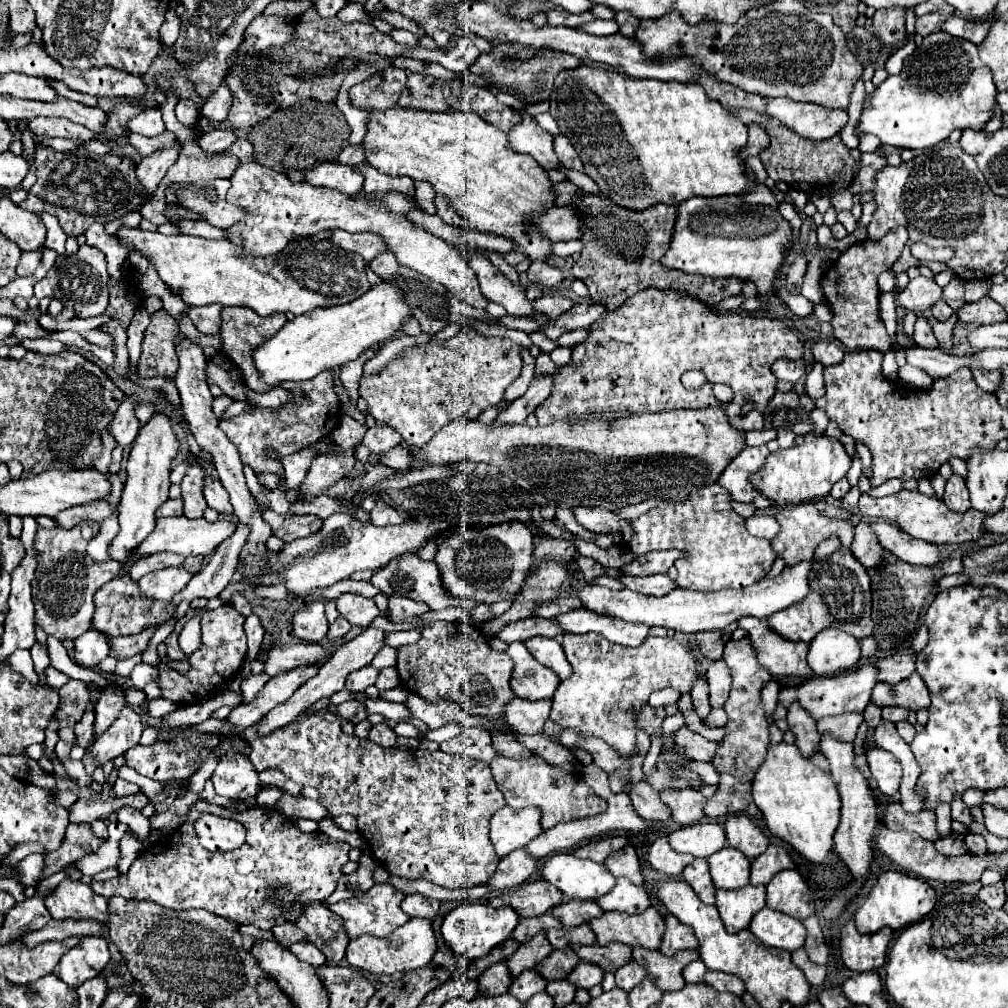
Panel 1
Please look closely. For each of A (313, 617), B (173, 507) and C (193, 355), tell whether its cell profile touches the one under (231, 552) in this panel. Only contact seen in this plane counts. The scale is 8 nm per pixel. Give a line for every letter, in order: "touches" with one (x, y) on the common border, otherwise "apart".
A: apart
B: apart
C: touches (247, 536)

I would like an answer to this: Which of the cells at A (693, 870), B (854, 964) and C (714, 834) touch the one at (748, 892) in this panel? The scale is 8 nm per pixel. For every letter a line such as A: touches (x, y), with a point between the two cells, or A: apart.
A: touches (715, 896)
B: apart
C: apart

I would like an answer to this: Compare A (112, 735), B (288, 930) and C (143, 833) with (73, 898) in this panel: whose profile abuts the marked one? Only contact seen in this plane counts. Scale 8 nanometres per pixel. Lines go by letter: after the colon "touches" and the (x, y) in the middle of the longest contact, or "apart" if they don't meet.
A: apart
B: apart
C: apart

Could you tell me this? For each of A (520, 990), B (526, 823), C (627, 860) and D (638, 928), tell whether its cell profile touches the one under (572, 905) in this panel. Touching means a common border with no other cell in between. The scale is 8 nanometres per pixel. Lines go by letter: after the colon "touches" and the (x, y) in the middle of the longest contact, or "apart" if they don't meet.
A: apart
B: apart
C: apart
D: touches (595, 917)

